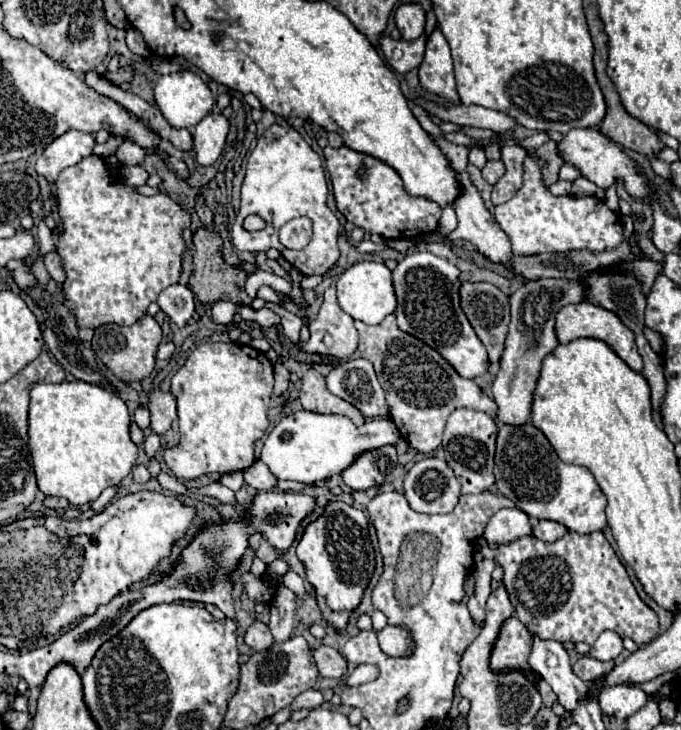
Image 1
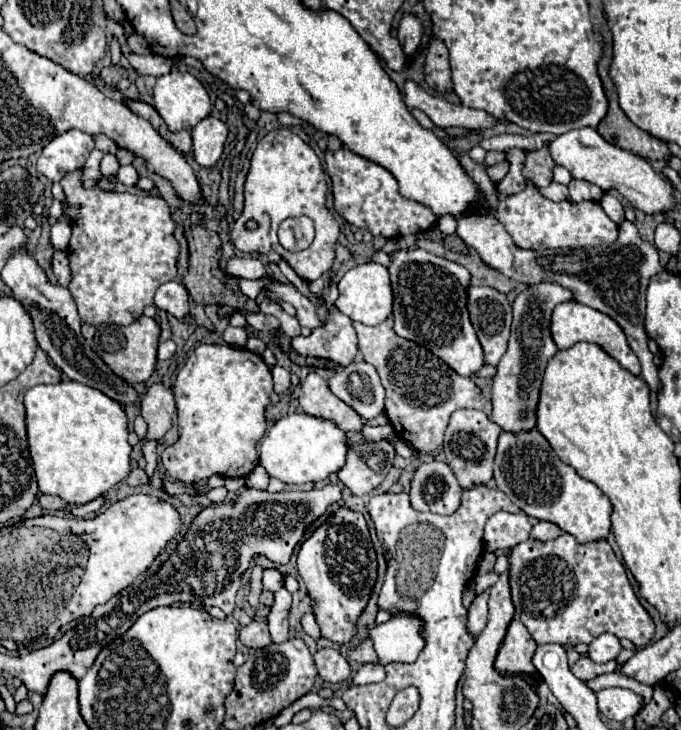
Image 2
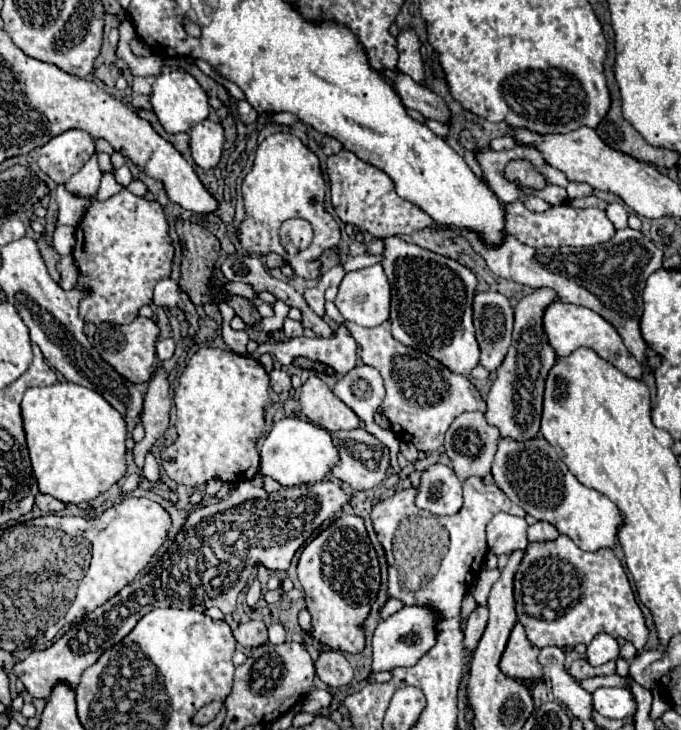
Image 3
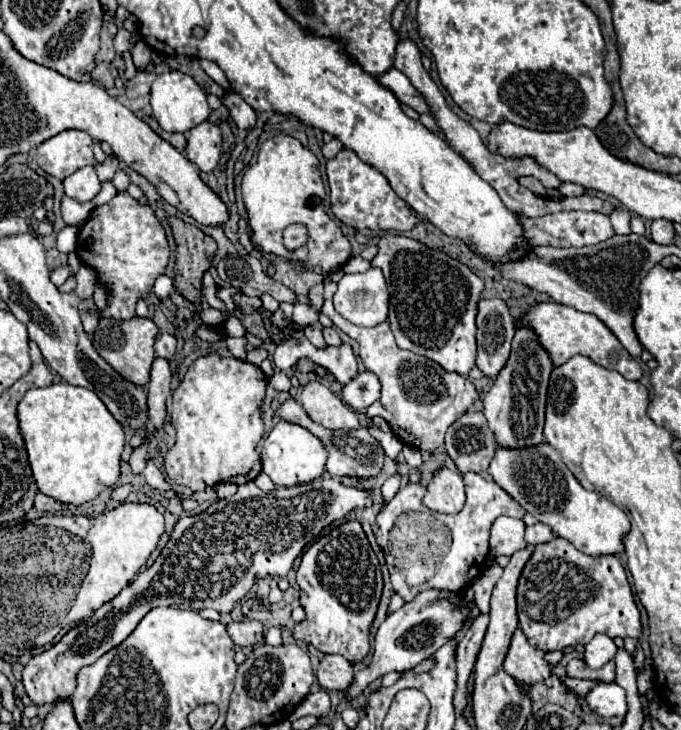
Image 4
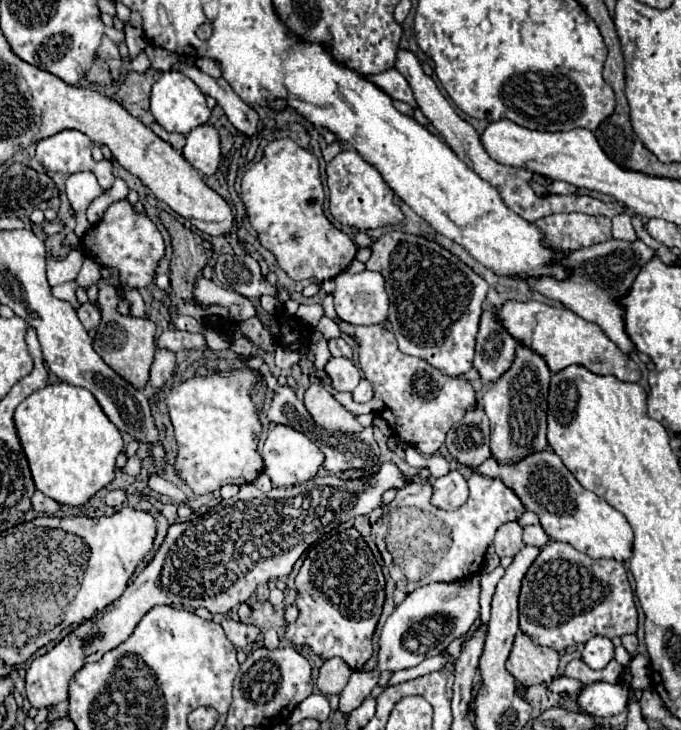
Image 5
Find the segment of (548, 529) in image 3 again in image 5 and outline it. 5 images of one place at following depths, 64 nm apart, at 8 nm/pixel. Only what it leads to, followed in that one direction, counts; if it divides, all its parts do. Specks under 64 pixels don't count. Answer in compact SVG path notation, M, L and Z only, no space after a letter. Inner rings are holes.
M526 526L526 530L524 530L524 544L542 548L548 542L550 542L550 536L544 532L542 526Z

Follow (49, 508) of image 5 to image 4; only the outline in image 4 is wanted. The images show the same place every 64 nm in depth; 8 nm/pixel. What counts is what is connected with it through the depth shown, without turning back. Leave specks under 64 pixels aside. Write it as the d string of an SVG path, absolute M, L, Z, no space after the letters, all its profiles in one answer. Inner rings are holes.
M38 492L38 494L36 494L34 508L36 508L36 510L40 510L40 512L44 512L44 514L54 514L54 512L62 510L62 504L60 504L58 500L54 500L54 498L50 498L50 496L46 496L46 494Z

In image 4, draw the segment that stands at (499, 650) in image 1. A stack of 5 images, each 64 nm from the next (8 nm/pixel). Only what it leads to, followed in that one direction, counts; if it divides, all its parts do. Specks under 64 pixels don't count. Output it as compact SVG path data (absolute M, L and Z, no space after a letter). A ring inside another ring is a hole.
M516 628L508 654L504 658L504 670L522 684L536 684L550 678L550 666L544 660L544 652L528 644L528 638Z

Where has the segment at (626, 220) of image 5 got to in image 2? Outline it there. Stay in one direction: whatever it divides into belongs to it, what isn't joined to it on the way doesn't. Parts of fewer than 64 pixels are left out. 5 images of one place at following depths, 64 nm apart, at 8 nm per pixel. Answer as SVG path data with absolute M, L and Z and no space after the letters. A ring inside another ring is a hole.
M606 192L604 198L600 200L600 204L602 204L604 212L606 212L616 224L622 224L622 220L624 220L624 206L620 204L620 200L618 200L616 196L612 196L610 192Z

